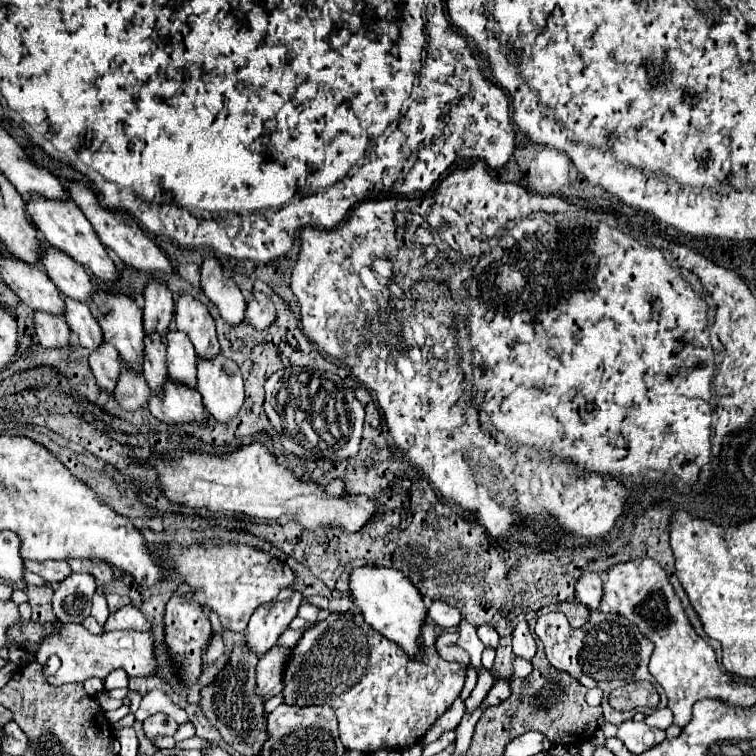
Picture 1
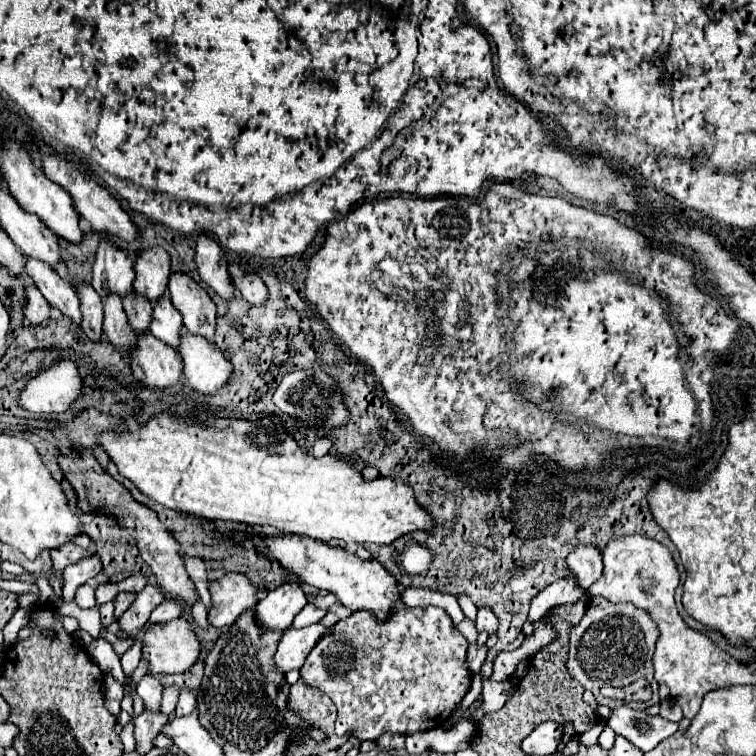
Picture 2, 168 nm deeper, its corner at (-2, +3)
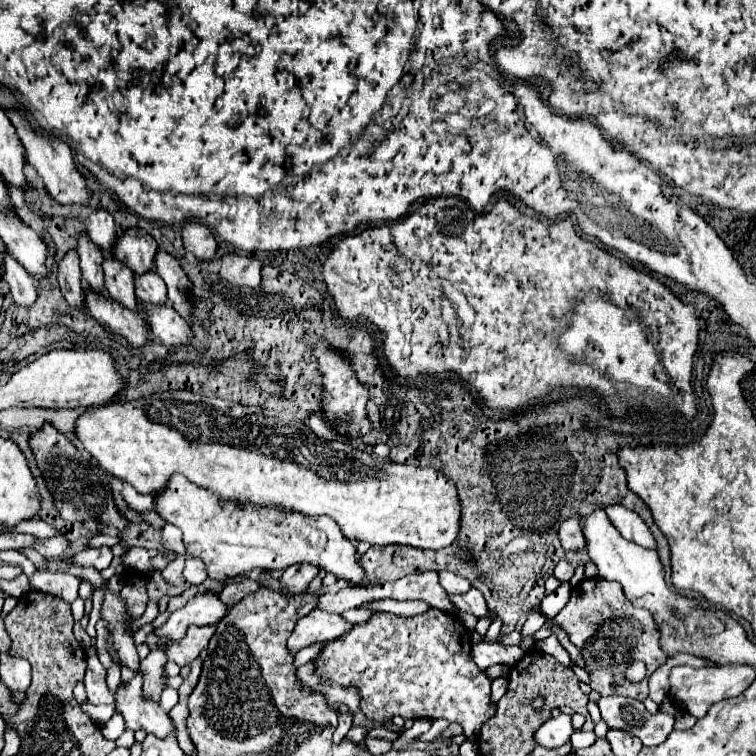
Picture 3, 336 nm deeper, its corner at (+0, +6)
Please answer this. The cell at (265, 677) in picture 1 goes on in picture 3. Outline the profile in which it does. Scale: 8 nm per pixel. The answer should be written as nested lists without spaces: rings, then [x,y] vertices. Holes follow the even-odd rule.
[[[311,610],[307,616],[299,618],[291,638],[287,640],[289,650],[295,654],[305,646],[315,642],[331,642],[353,628],[341,614],[327,612],[327,610]]]

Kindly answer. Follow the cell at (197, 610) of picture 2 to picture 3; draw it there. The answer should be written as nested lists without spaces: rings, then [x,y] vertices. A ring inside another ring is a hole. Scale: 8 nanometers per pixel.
[[[177,556],[175,560],[171,560],[169,566],[165,570],[161,570],[163,580],[167,580],[173,586],[183,586],[185,584],[185,578],[183,578],[183,562],[185,562],[183,556]]]

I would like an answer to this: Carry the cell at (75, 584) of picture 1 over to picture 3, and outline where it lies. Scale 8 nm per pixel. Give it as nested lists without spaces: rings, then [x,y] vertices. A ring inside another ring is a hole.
[[[109,546],[89,548],[89,550],[83,550],[83,552],[73,556],[73,564],[77,564],[77,566],[95,566],[97,570],[107,568],[111,564],[111,560],[113,560],[113,554],[111,554]]]

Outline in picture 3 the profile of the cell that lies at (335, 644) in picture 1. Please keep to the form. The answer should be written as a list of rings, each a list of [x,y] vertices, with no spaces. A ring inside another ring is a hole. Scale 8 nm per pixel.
[[[429,610],[421,616],[401,618],[387,612],[377,612],[367,624],[353,626],[353,630],[337,640],[329,642],[315,658],[317,674],[333,680],[341,686],[355,686],[361,692],[361,710],[369,720],[387,722],[393,716],[401,718],[445,718],[463,726],[467,738],[477,738],[481,726],[495,716],[495,704],[491,702],[491,678],[485,670],[479,670],[471,658],[471,636],[461,624],[459,616]]]

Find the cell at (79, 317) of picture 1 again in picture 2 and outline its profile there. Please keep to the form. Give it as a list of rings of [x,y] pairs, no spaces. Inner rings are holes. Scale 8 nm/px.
[[[27,257],[27,273],[55,309],[59,309],[75,325],[81,325],[81,303],[73,285],[61,279],[49,265],[43,265],[43,261],[35,261],[31,257]]]

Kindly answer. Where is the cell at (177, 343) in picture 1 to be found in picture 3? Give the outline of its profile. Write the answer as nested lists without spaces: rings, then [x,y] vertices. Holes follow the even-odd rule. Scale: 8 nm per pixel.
[[[149,270],[145,274],[135,274],[135,296],[145,304],[165,304],[165,282],[155,274],[155,270]]]

